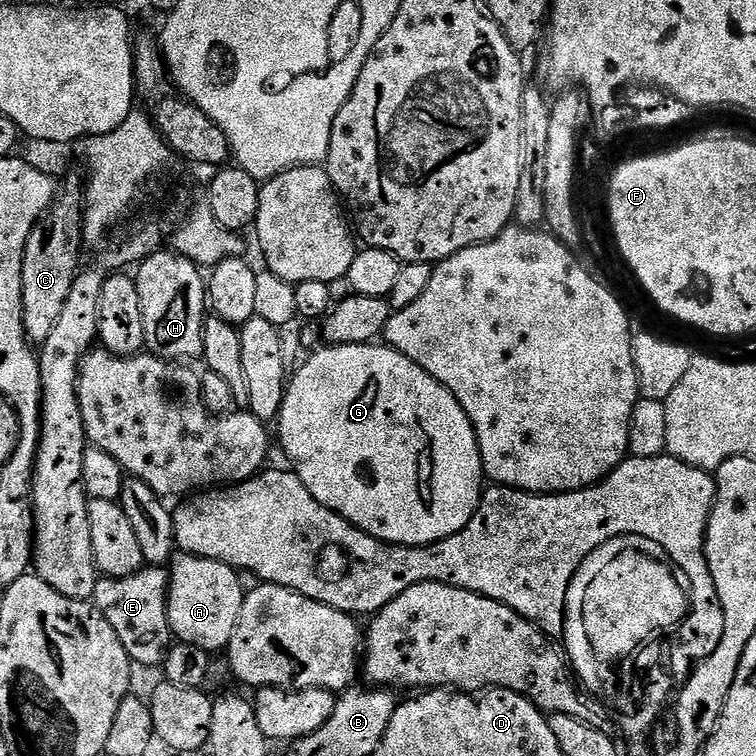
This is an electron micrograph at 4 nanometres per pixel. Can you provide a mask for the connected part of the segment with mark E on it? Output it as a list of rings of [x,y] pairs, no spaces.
[[[145,566],[127,576],[125,580],[100,578],[94,586],[91,603],[114,626],[118,642],[126,646],[126,654],[133,665],[159,669],[174,643],[170,618],[168,617],[169,573],[160,566]]]

